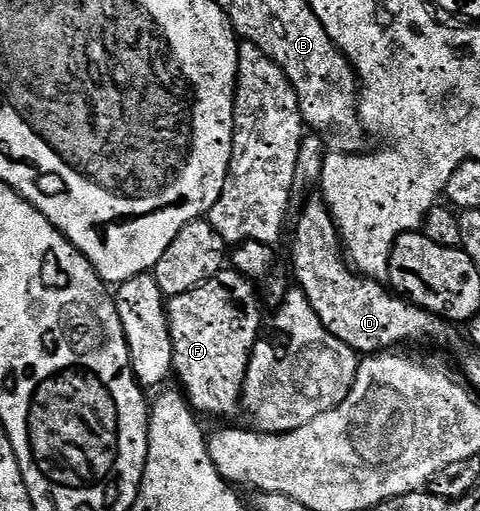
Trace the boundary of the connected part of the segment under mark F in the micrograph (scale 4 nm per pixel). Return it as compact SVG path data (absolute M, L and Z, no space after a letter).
M218 277L207 280L202 287L196 287L187 293L179 293L168 300L167 310L174 347L175 379L181 382L177 383L185 398L189 400L190 407L200 414L231 417L242 408L247 369L257 340L263 334L261 307L257 304L252 289L254 290L252 286L245 285L240 295L239 292L233 291L232 285L225 280L225 277Z

